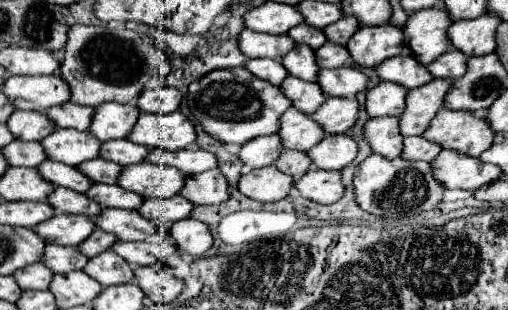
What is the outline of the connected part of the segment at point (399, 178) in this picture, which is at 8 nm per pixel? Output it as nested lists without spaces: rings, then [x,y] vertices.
[[[371,154],[359,164],[359,174],[353,176],[353,186],[357,204],[365,212],[381,218],[393,218],[399,214],[421,214],[421,210],[435,208],[441,202],[443,194],[443,186],[431,176],[429,162],[407,162],[401,158],[387,160],[379,154]]]

